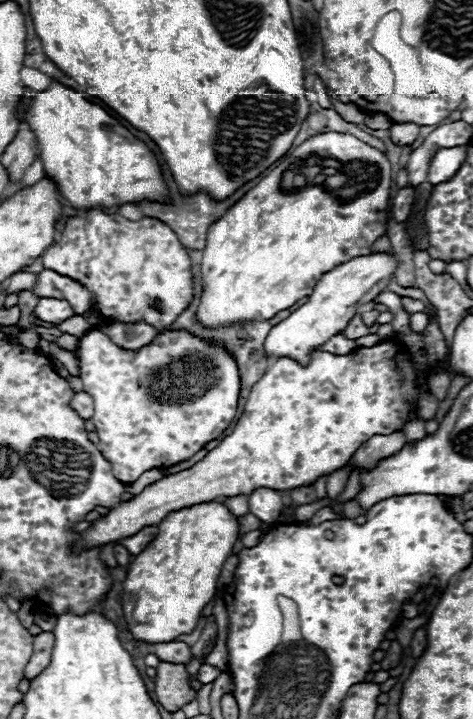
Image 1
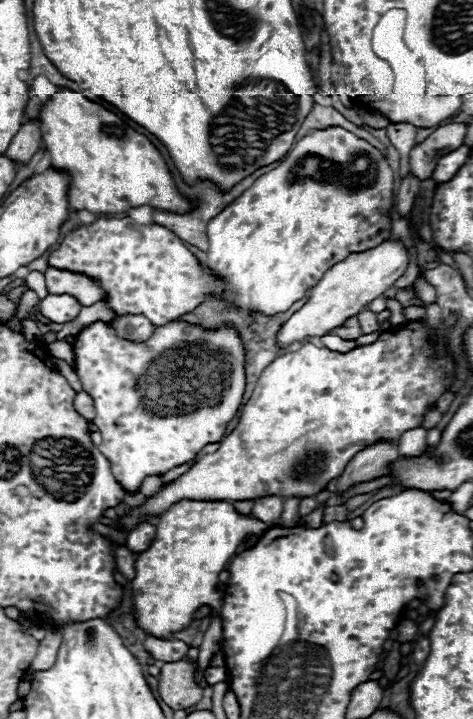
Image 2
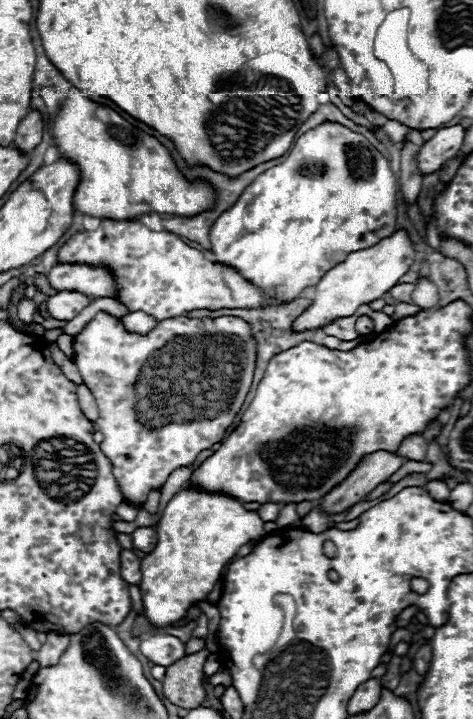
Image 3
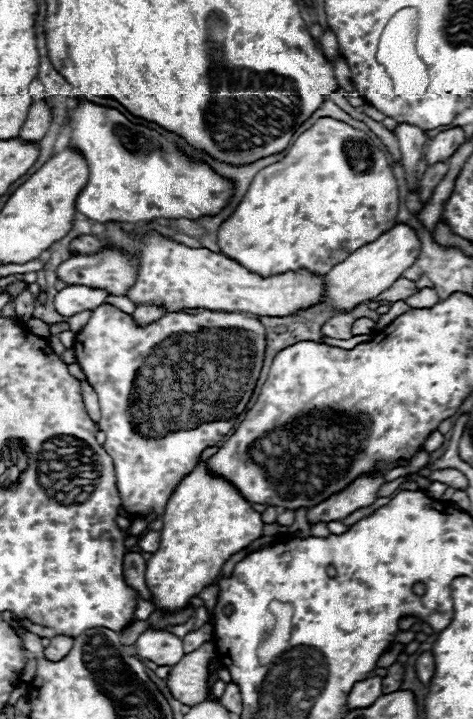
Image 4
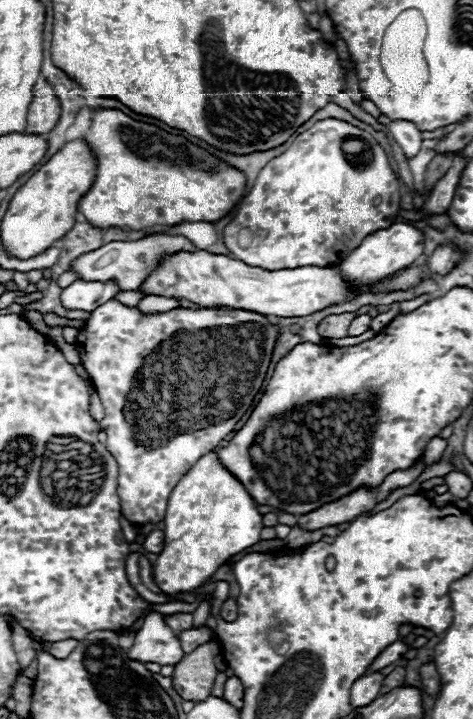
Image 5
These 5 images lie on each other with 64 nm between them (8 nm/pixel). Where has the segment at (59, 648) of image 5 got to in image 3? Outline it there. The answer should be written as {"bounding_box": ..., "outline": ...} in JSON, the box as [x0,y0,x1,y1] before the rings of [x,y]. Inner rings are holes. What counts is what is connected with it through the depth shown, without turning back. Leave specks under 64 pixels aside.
{"bounding_box":[36,634,68,666],"outline":[[[48,634],[42,648],[36,652],[38,666],[54,666],[62,656],[62,652],[66,650],[66,646],[68,646],[66,634]]]}

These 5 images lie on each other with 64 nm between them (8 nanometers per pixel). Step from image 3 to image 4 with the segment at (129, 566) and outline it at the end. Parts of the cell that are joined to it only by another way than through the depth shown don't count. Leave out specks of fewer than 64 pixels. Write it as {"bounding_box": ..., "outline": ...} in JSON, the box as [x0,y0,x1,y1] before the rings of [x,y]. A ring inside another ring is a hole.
{"bounding_box":[122,552,150,598],"outline":[[[126,552],[124,554],[124,564],[122,564],[122,570],[124,570],[124,580],[142,594],[142,598],[150,598],[150,592],[146,588],[146,580],[144,580],[144,572],[146,572],[146,560],[136,554],[136,552]]]}

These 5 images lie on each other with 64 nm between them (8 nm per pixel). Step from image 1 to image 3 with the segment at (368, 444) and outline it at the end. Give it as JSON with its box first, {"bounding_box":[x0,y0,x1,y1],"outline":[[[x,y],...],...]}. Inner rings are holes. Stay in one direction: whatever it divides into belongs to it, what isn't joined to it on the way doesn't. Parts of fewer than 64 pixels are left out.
{"bounding_box":[322,450,404,512],"outline":[[[378,450],[372,454],[366,454],[356,468],[346,476],[344,482],[340,482],[338,486],[334,486],[334,490],[330,490],[324,500],[322,500],[322,508],[324,512],[342,512],[354,504],[358,504],[360,500],[364,500],[364,496],[374,490],[380,482],[384,482],[388,476],[392,476],[400,466],[404,464],[404,458],[386,452],[386,450]]]}

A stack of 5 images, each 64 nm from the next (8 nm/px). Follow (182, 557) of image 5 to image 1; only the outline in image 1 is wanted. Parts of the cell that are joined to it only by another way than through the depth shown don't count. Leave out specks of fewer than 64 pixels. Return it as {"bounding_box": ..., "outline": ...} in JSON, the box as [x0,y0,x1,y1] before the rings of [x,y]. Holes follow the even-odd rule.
{"bounding_box":[122,502,238,642],"outline":[[[204,502],[190,508],[170,512],[158,524],[158,536],[130,562],[128,576],[122,584],[122,610],[128,630],[136,642],[170,642],[180,634],[190,634],[216,592],[216,582],[226,556],[232,552],[238,538],[238,522],[224,504]]]}

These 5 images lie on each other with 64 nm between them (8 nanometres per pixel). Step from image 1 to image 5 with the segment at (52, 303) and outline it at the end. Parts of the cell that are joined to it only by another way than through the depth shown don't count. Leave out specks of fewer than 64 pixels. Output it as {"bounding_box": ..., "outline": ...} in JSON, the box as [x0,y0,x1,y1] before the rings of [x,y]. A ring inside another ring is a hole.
{"bounding_box":[60,280,118,312],"outline":[[[76,280],[72,282],[68,288],[62,290],[60,294],[60,304],[66,310],[86,310],[92,312],[98,306],[102,306],[102,302],[108,302],[110,298],[114,298],[114,294],[118,294],[118,286],[114,282],[84,282],[84,280]]]}

